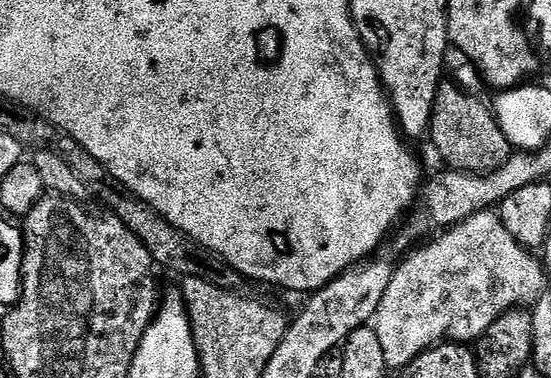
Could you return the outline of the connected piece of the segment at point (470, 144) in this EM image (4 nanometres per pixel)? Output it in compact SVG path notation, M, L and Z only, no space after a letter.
M442 86L436 92L436 100L432 104L432 123L430 137L436 152L445 160L447 167L454 172L469 174L485 174L500 168L510 157L510 143L503 136L493 111L489 105L475 100L459 86Z

